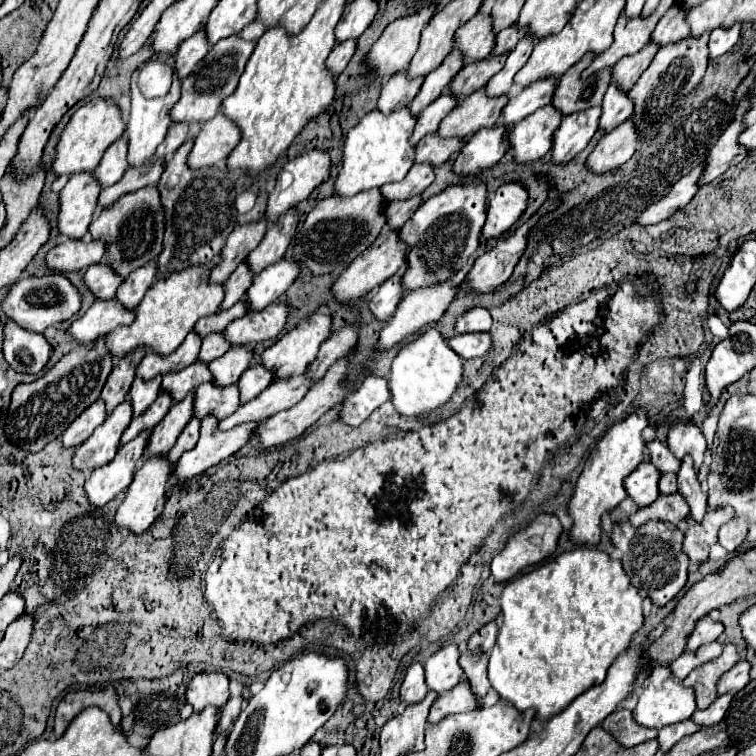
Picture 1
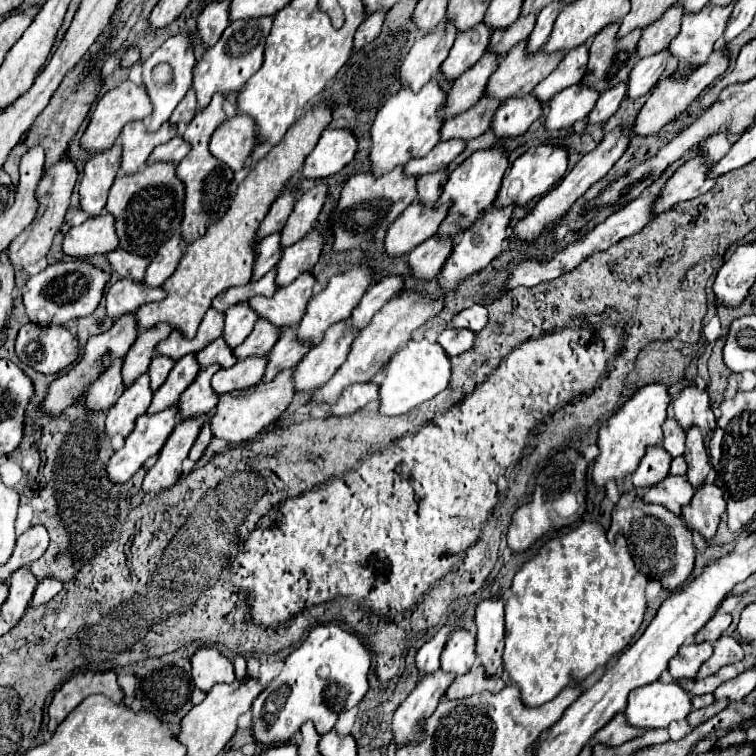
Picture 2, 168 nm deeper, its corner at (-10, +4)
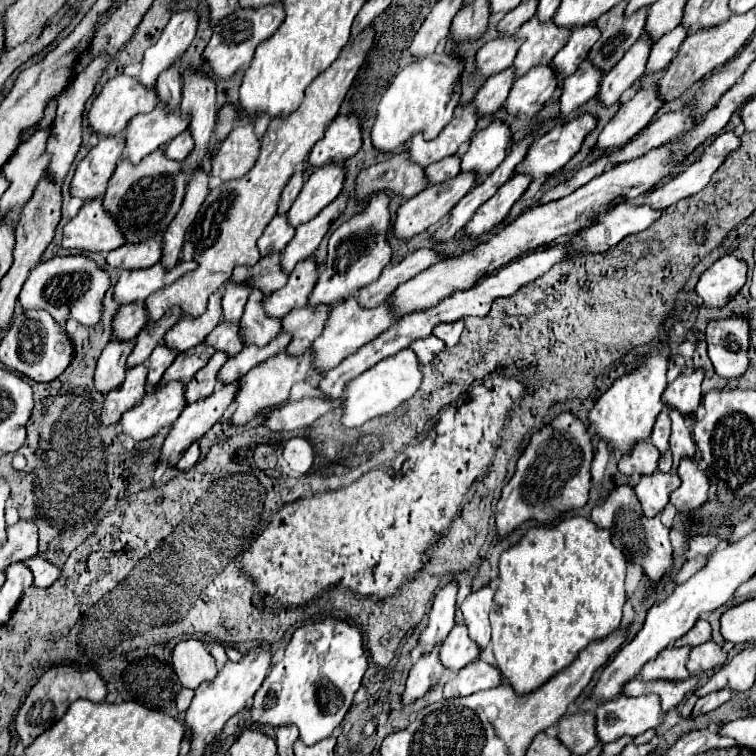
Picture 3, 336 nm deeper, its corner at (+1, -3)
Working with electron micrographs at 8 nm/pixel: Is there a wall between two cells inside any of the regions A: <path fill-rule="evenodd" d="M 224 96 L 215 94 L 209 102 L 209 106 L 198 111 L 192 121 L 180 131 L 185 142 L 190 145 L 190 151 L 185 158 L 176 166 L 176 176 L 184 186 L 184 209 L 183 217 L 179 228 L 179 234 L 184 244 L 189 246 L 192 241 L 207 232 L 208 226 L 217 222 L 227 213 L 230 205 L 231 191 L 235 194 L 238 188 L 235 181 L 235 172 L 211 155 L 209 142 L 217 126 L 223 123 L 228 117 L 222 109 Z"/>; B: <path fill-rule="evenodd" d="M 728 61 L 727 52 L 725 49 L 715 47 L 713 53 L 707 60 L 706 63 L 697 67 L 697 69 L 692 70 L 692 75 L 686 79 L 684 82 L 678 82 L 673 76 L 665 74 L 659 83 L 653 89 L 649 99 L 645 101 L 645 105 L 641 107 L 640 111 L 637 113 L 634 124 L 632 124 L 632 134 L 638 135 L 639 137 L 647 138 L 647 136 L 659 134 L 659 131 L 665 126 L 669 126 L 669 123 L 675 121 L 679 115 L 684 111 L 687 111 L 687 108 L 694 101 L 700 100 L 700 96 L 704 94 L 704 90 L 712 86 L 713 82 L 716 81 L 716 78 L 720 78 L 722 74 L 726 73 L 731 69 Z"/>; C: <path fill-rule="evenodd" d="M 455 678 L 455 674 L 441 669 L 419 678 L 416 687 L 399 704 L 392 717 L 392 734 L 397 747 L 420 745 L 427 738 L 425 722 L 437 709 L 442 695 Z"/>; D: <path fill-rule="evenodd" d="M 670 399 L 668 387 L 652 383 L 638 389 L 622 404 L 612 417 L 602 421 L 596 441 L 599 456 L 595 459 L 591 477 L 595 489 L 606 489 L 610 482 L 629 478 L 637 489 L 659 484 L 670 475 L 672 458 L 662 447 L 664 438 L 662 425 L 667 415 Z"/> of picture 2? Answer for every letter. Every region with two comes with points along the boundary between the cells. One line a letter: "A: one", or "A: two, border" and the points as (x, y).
A: one
B: one
C: one
D: two, border (661, 446), (652, 445), (649, 447), (630, 477)

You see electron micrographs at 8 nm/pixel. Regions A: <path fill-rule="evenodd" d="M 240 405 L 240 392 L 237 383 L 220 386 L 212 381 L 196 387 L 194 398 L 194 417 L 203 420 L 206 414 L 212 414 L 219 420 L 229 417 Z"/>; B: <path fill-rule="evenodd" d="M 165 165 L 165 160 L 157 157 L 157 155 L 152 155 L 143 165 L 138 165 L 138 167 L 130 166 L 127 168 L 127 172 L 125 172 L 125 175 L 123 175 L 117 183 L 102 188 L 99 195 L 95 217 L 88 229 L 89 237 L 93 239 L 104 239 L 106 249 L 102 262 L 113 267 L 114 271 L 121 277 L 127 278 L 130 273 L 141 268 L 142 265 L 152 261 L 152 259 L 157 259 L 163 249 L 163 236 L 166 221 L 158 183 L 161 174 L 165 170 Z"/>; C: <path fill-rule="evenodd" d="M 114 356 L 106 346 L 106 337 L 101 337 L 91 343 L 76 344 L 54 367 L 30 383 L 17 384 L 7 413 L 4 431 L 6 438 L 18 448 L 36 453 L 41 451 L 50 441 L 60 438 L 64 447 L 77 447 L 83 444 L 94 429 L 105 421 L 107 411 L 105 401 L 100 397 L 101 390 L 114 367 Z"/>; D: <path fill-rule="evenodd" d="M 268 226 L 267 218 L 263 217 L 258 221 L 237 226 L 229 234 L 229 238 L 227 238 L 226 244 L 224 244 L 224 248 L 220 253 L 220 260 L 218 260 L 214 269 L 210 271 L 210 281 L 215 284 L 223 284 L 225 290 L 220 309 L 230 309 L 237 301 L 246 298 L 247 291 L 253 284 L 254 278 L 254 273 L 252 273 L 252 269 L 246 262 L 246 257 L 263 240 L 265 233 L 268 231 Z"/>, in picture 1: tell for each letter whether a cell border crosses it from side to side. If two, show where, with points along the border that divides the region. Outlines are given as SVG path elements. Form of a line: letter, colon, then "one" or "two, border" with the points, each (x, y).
A: one
B: two, border (157, 186), (149, 184), (131, 192), (126, 192), (96, 213)
C: two, border (99, 397), (91, 402), (62, 431), (60, 437)
D: two, border (245, 260), (230, 273), (223, 284)

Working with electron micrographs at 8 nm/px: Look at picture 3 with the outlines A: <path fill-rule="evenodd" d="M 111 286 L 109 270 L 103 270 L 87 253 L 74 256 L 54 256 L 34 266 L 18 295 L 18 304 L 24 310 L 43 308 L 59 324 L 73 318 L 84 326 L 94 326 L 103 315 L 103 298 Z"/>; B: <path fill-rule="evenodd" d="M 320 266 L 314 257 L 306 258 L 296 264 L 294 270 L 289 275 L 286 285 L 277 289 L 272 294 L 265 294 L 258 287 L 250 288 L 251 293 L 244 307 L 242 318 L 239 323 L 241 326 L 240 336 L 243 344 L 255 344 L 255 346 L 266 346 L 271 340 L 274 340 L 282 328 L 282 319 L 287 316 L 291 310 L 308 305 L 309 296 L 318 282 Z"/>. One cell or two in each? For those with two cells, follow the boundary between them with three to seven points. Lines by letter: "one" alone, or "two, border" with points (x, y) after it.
A: one
B: two, border (266, 294), (263, 299), (264, 311), (269, 316), (281, 319)

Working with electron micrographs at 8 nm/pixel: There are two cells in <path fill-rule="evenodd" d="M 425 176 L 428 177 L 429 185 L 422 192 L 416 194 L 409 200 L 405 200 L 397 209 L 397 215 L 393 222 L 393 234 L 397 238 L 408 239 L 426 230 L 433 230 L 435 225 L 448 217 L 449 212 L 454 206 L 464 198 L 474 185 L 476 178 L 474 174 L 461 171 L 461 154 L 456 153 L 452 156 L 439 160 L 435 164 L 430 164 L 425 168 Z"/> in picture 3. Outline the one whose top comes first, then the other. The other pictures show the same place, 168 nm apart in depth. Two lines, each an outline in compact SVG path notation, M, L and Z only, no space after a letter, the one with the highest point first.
M456 153L452 156L439 160L435 164L430 164L425 168L425 176L428 177L429 185L440 184L458 176L461 172L461 154Z
M460 172L458 176L440 182L440 184L428 185L422 192L416 194L409 200L405 200L397 209L397 215L393 222L393 234L397 238L408 239L426 230L433 230L435 225L448 217L449 212L454 209L454 206L464 198L472 188L476 185L474 174Z

